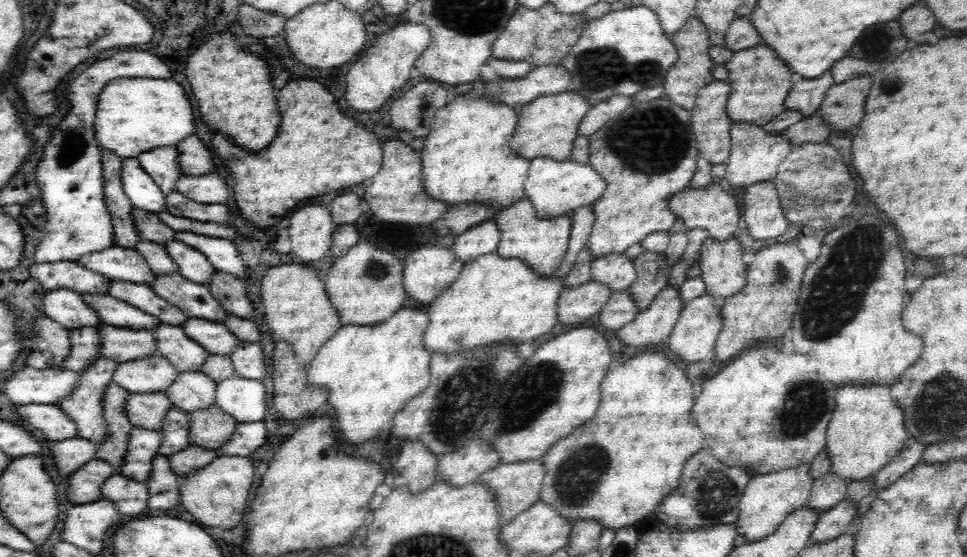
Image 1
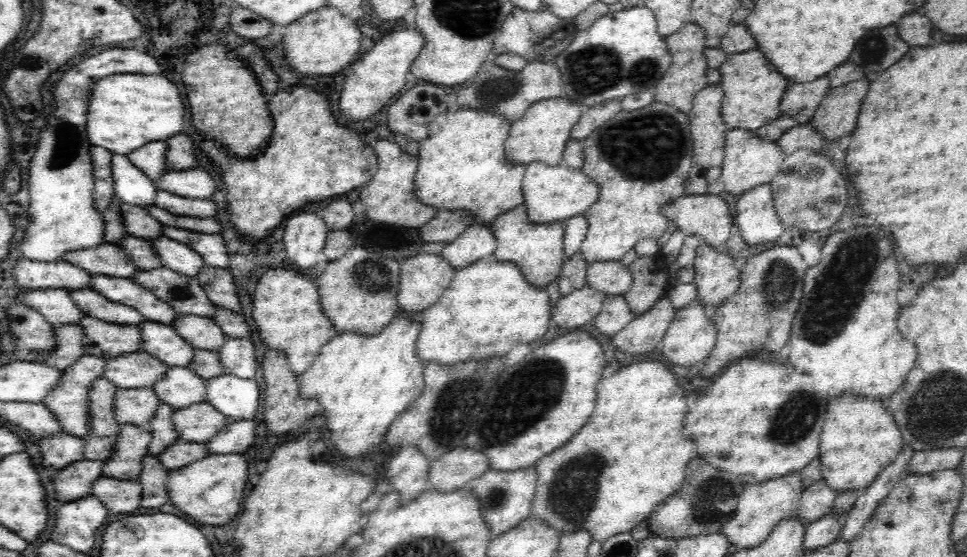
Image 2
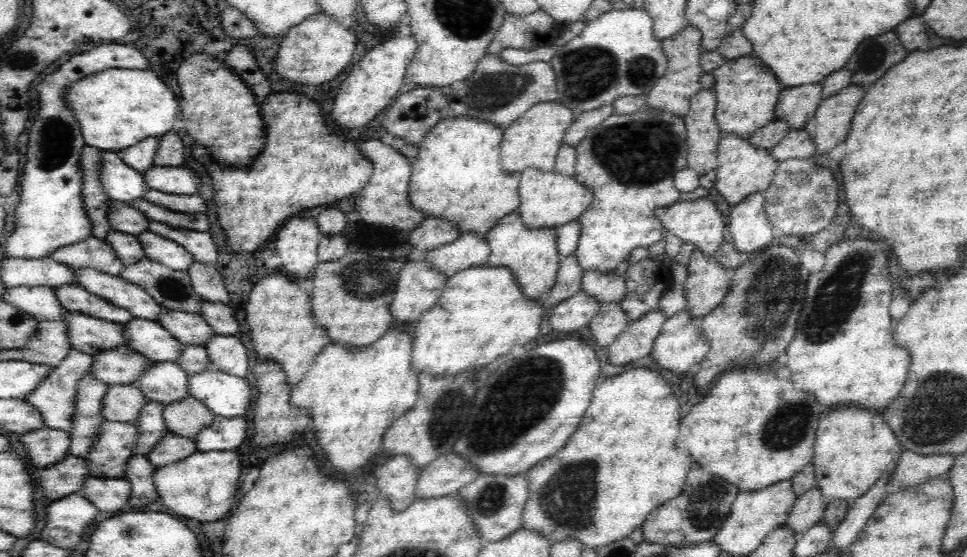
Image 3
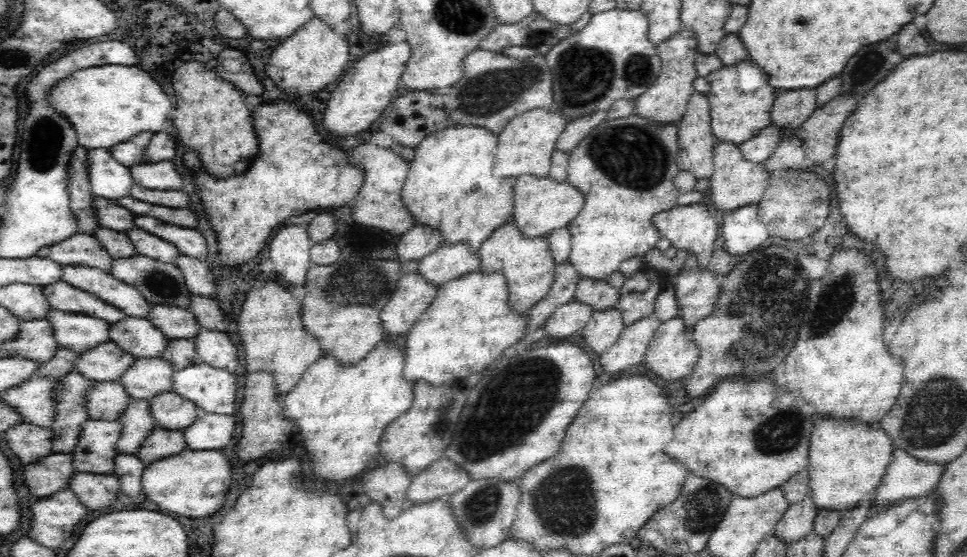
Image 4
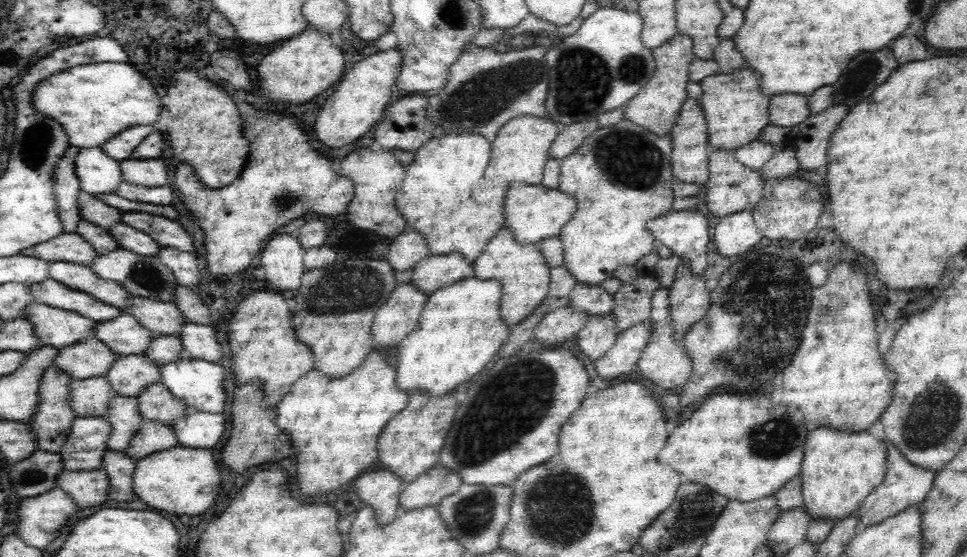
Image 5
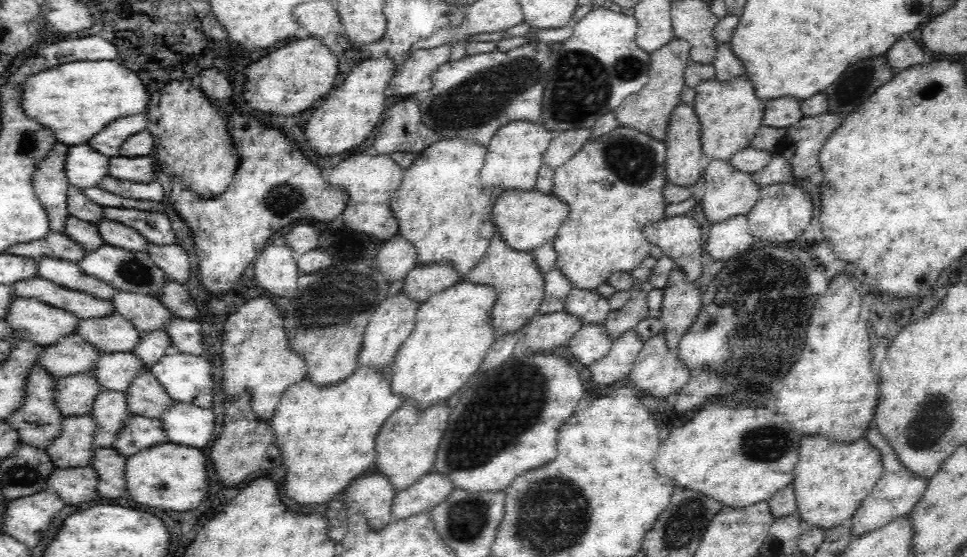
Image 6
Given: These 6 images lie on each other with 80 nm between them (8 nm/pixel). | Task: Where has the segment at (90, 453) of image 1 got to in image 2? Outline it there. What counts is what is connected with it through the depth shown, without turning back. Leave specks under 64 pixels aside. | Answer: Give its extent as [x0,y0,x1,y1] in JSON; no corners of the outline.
[38,432,85,470]

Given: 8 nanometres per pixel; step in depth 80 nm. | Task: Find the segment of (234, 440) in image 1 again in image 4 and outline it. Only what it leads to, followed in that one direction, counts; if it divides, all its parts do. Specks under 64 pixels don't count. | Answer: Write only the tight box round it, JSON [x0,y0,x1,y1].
[183,413,239,451]

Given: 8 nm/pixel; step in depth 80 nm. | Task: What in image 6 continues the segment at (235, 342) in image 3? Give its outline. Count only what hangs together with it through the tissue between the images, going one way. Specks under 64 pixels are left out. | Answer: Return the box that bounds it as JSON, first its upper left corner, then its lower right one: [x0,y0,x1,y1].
[165,317,209,357]

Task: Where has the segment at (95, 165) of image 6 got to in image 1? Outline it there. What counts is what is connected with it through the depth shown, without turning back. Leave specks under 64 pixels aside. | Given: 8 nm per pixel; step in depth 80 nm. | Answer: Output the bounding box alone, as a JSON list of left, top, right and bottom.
[122,158,167,213]

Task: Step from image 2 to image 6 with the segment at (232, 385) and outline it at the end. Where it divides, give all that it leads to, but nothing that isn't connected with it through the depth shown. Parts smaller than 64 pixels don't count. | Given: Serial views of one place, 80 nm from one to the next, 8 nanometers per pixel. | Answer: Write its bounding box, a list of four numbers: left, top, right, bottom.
[150,353,214,410]

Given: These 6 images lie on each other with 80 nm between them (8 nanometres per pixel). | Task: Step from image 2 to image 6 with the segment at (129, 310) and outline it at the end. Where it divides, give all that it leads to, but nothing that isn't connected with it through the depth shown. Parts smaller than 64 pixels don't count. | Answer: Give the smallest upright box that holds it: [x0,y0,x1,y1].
[13,276,116,319]

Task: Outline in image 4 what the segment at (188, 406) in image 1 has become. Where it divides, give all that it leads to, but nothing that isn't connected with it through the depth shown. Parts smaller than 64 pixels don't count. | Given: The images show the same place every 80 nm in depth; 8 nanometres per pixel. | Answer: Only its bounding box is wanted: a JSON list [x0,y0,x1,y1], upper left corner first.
[118,358,176,399]

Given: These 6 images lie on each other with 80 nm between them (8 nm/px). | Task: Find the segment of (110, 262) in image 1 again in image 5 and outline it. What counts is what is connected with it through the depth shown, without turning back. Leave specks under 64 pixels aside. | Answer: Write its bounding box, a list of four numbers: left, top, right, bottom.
[23,233,100,267]

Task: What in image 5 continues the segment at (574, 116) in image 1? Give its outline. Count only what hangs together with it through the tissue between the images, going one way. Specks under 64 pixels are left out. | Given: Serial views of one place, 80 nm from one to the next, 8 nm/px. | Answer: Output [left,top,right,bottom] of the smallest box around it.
[485,115,562,184]

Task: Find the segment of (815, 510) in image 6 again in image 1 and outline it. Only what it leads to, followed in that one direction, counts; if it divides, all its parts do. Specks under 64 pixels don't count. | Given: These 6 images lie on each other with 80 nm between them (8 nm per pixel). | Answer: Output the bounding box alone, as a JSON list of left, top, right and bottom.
[825,384,909,481]

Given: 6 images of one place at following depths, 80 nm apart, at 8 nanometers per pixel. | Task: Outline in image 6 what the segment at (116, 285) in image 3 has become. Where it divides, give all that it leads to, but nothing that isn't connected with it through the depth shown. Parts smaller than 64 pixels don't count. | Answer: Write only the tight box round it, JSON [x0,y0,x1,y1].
[37,257,118,300]

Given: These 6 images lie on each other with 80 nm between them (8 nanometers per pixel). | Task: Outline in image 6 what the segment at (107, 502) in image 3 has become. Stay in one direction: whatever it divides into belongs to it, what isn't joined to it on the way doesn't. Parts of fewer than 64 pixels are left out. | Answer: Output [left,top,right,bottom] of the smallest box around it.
[47,466,98,506]

